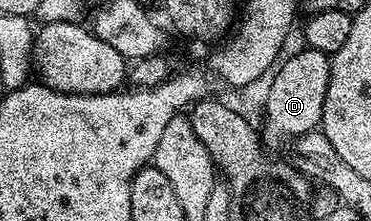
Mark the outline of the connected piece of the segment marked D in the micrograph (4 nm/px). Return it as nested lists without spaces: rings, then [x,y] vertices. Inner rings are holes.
[[[311,47],[301,50],[295,55],[287,54],[269,76],[271,79],[270,88],[266,91],[266,124],[260,127],[260,135],[265,146],[270,149],[299,139],[304,133],[315,130],[322,121],[331,56]]]

